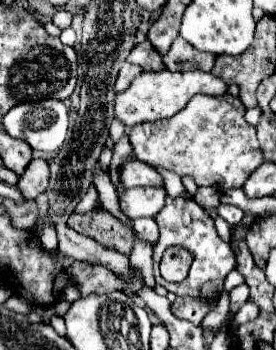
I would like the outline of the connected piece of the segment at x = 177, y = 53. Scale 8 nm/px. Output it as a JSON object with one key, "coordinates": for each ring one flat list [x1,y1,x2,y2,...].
{"coordinates":[[180,36,174,40,170,52,164,56,164,64,172,72,184,72,184,70,204,70,210,72,214,66,216,56,210,52,198,52,192,48,186,40]]}

